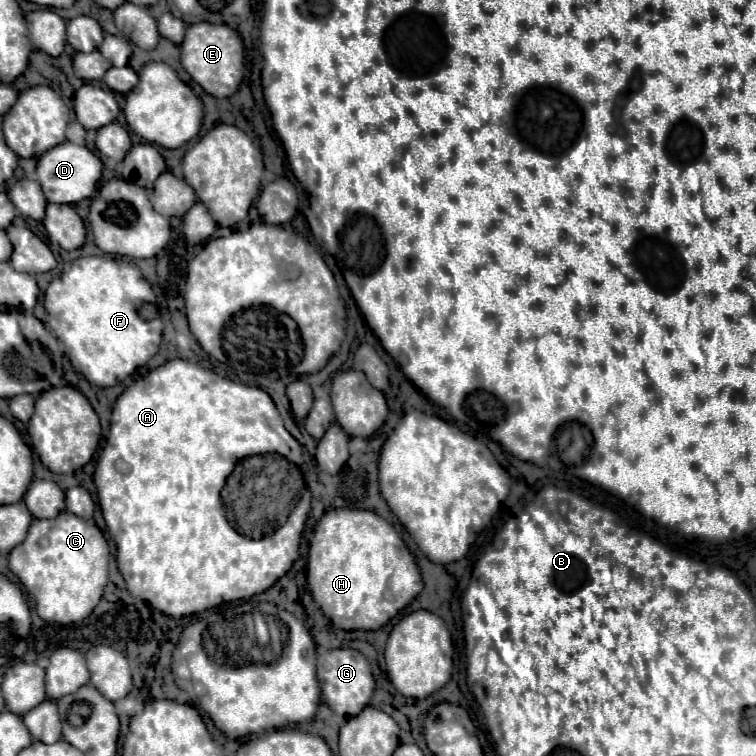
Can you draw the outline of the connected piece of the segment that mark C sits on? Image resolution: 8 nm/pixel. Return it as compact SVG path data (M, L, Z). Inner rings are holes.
M60 512L52 520L32 520L28 536L8 554L8 568L34 598L36 612L46 622L80 622L100 602L108 582L110 548L94 524L70 512Z

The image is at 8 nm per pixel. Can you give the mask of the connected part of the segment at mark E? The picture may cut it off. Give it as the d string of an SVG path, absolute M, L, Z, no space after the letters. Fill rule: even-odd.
M210 22L190 24L184 42L180 44L180 50L182 50L180 62L184 70L208 94L216 98L226 98L238 90L244 72L244 44L236 30L232 30L226 24L210 24Z

